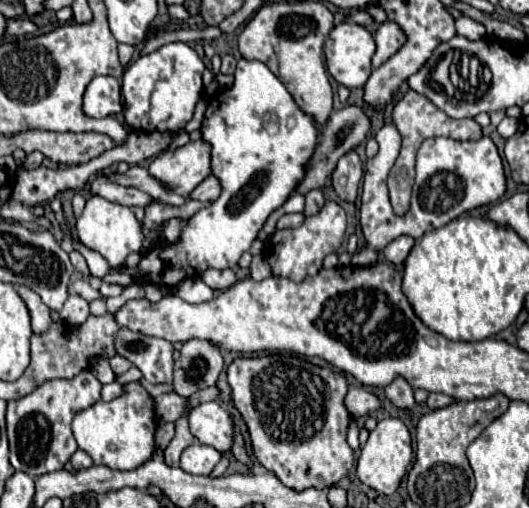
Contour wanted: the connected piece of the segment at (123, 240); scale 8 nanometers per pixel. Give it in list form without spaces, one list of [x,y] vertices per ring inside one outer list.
[[[91,195],[87,199],[87,205],[81,217],[77,219],[77,237],[87,249],[101,253],[111,265],[121,265],[129,253],[141,251],[141,243],[143,243],[141,223],[135,219],[133,211],[129,207],[111,203],[99,195]]]

